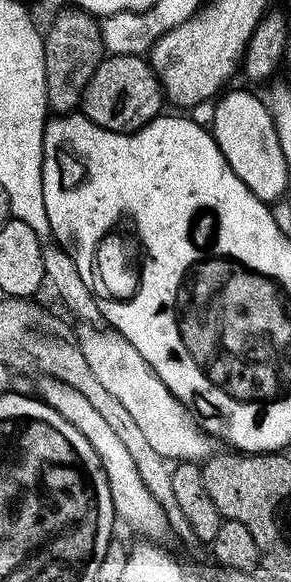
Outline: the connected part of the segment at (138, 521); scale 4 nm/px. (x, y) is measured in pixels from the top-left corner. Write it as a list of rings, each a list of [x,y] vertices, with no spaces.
[[[50,378],[44,379],[43,393],[41,399],[43,403],[48,404],[53,410],[57,410],[59,414],[71,425],[76,426],[81,434],[85,435],[86,441],[93,446],[94,452],[97,454],[105,470],[106,481],[109,484],[110,497],[113,499],[114,510],[116,515],[123,519],[142,537],[153,542],[161,542],[166,535],[170,533],[168,519],[161,506],[151,492],[147,489],[141,476],[137,472],[135,462],[129,451],[119,440],[116,433],[110,428],[105,419],[97,413],[97,410],[91,406],[87,398],[77,392],[74,388],[64,384],[59,380]]]

